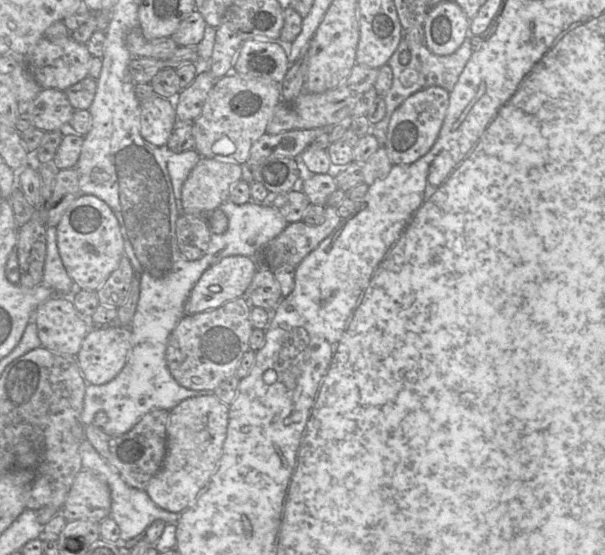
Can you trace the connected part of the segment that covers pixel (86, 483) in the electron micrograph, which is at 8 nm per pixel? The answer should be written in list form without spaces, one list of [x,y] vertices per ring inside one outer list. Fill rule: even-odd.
[[[81,469],[66,496],[61,514],[66,521],[100,523],[110,517],[111,493],[107,482],[97,474]]]

